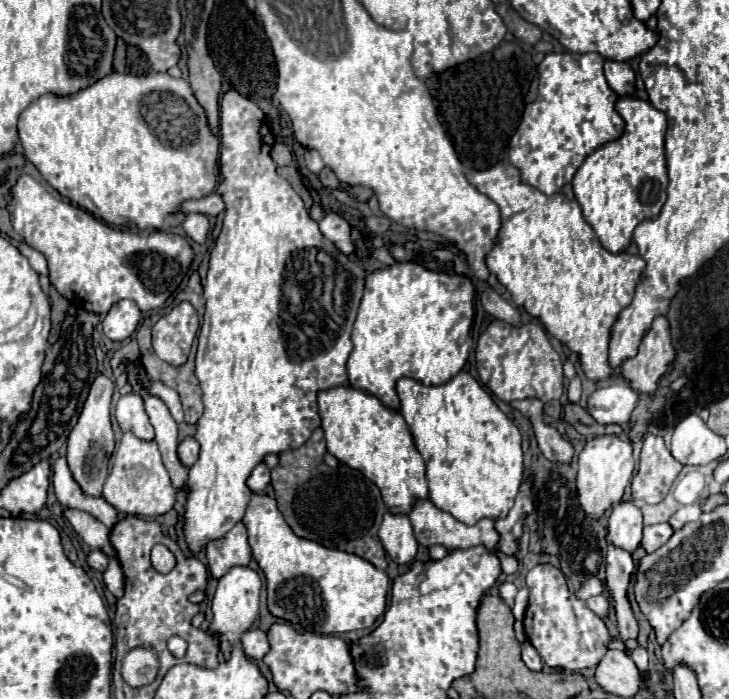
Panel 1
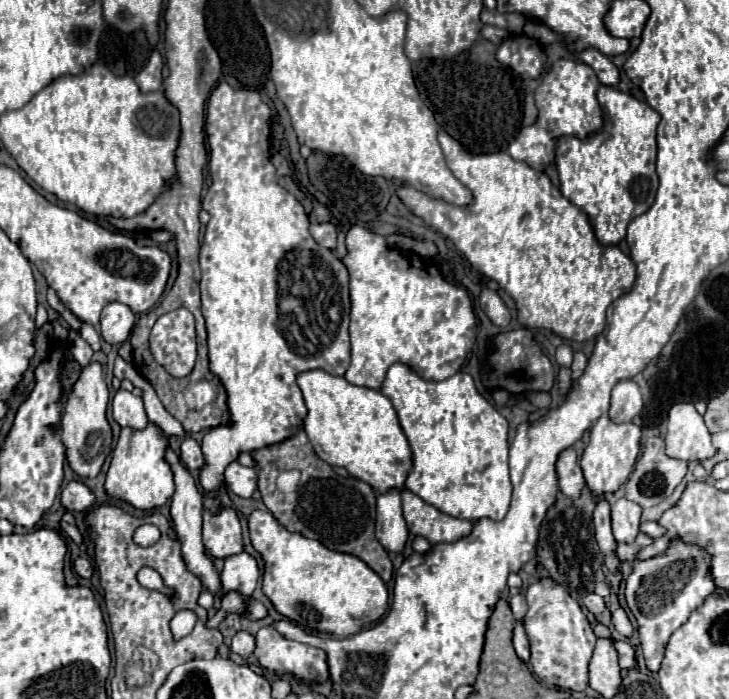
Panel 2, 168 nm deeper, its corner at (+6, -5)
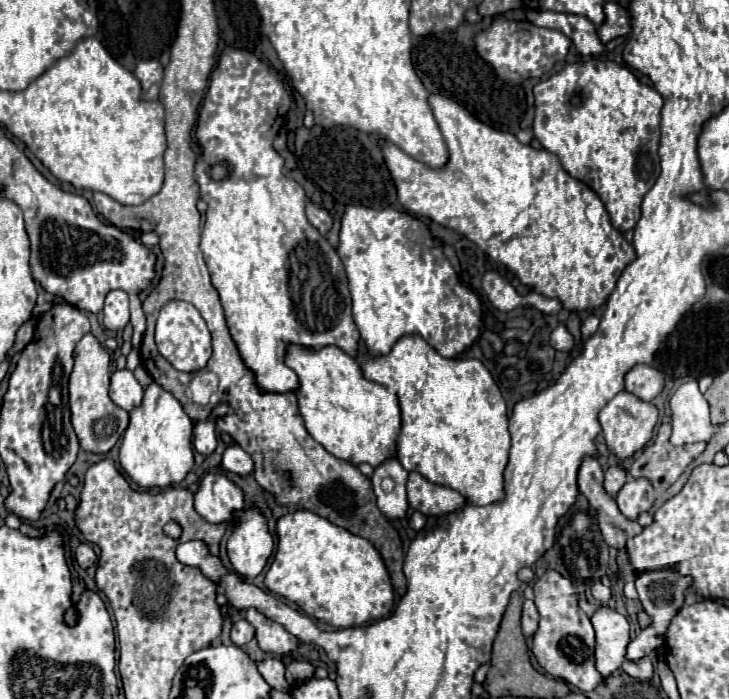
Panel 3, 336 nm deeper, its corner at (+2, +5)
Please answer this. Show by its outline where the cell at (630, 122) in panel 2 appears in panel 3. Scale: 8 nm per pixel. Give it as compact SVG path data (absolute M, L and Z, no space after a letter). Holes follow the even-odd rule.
M590 58L588 62L566 64L558 74L550 76L544 82L538 82L534 86L534 100L536 100L534 102L536 116L532 130L534 136L540 140L540 144L562 160L562 166L570 176L582 180L600 196L610 214L612 226L618 232L634 228L638 218L642 216L640 210L642 198L650 190L650 186L654 186L660 174L658 146L660 146L660 110L664 104L662 96L654 88L642 84L632 74L630 68L610 60ZM574 98L580 98L580 104L572 104Z

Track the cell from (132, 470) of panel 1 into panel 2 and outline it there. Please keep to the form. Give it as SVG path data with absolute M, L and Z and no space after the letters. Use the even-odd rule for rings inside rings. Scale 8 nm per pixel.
M152 422L144 430L122 428L106 473L104 482L106 494L110 498L132 504L136 510L154 510L154 508L164 506L174 492L172 470L164 460L166 444L168 444L166 436Z

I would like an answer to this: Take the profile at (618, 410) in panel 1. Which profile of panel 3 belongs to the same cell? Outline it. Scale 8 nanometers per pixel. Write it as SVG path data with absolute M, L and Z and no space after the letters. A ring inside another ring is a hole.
M636 364L626 374L626 390L642 400L654 400L666 386L666 374L648 364Z

